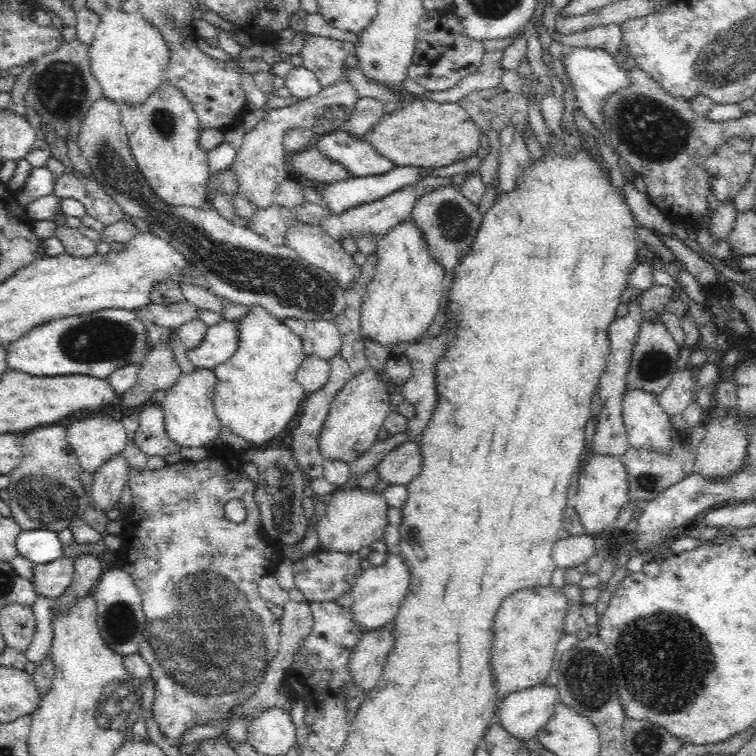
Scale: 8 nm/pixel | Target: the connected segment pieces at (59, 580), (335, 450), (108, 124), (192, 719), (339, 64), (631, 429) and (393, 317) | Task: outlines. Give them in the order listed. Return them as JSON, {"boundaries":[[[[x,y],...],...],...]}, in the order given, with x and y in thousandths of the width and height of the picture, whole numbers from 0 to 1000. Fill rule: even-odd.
{"boundaries":[[[[82,735],[63,746],[46,746],[41,771],[57,795],[67,795],[93,775],[97,757],[97,739]]],[[[487,484],[481,492],[467,496],[450,515],[438,532],[421,581],[419,589],[430,610],[451,608],[463,615],[463,611],[492,593],[511,550],[521,542],[516,534],[516,519],[507,503],[508,497],[501,497],[496,487]]],[[[136,127],[130,130],[108,159],[102,188],[130,245],[156,269],[167,287],[185,288],[196,294],[196,300],[204,311],[222,319],[246,340],[249,348],[257,349],[265,357],[275,373],[278,385],[288,390],[288,394],[302,396],[310,401],[316,399],[329,406],[347,403],[354,414],[369,422],[397,421],[402,425],[418,422],[440,425],[447,415],[455,413],[458,392],[447,373],[434,360],[399,344],[385,328],[378,324],[361,324],[327,300],[307,298],[278,272],[271,276],[233,275],[225,274],[206,262],[201,250],[190,239],[180,213],[175,208],[168,175],[160,163],[160,146],[153,136]]],[[[298,589],[286,590],[278,594],[278,603],[267,610],[249,610],[243,607],[226,607],[213,620],[200,622],[193,618],[183,623],[172,619],[169,624],[168,643],[172,644],[176,656],[176,668],[163,689],[161,713],[163,721],[153,728],[159,749],[169,759],[175,761],[180,776],[184,778],[188,792],[188,804],[192,812],[193,832],[192,847],[184,852],[183,865],[192,872],[198,881],[200,894],[205,905],[205,927],[201,935],[202,950],[209,958],[212,968],[229,984],[250,964],[275,954],[298,951],[306,940],[317,934],[328,921],[333,921],[347,902],[353,882],[365,869],[369,860],[370,827],[372,821],[362,816],[362,812],[352,803],[352,795],[341,784],[341,770],[349,762],[360,761],[366,754],[366,746],[373,739],[369,724],[356,716],[345,696],[344,676],[340,664],[336,661],[337,640],[323,624],[323,603],[312,599]],[[307,660],[323,663],[325,671],[325,688],[320,693],[304,690],[296,683],[296,668]]],[[[406,42],[397,45],[402,52],[402,62],[397,69],[401,87],[418,99],[425,116],[434,116],[450,107],[455,79],[467,71],[471,58]]],[[[828,515],[823,545],[832,590],[870,601],[889,593],[886,552],[872,536],[870,524]]],[[[545,288],[503,312],[499,317],[496,333],[497,340],[500,340],[497,362],[485,377],[483,394],[478,402],[475,431],[478,444],[485,447],[485,450],[503,454],[513,462],[519,460],[517,455],[540,452],[541,456],[545,456],[554,452],[566,439],[566,433],[574,426],[574,421],[582,410],[582,397],[585,397],[585,389],[590,380],[591,360],[570,340],[560,308],[556,308],[556,303],[550,300]]]]}

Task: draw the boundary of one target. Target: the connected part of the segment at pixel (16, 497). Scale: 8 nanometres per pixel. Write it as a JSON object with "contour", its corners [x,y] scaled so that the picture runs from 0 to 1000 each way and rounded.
{"contour":[[[61,562],[54,566],[42,567],[41,571],[29,579],[30,607],[21,619],[17,619],[9,628],[12,630],[11,669],[13,669],[15,684],[25,693],[26,701],[69,701],[78,705],[90,698],[90,694],[101,687],[106,687],[111,675],[116,669],[116,649],[106,636],[108,618],[104,615],[101,602],[89,587],[87,575],[90,567],[85,563]]]}

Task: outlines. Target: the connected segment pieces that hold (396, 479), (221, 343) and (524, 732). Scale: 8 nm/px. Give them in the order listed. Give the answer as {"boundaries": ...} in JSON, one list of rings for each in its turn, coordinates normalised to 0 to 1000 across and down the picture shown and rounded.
{"boundaries":[[[[542,582],[516,595],[496,619],[503,635],[516,642],[538,643],[556,627],[558,611],[556,586]]],[[[294,422],[274,434],[269,448],[257,460],[245,462],[246,471],[261,488],[282,488],[312,466],[315,443],[312,425]]],[[[718,902],[675,918],[661,929],[655,940],[655,952],[688,981],[704,983],[712,967],[728,952],[734,935],[741,929],[737,907],[722,907]]]]}

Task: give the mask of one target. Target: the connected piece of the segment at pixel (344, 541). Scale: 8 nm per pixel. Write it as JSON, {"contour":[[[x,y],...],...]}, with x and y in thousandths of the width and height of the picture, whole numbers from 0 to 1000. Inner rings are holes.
{"contour":[[[476,646],[444,648],[431,659],[430,679],[418,698],[422,728],[442,731],[471,731],[503,714],[513,696],[513,672],[508,655]]]}

